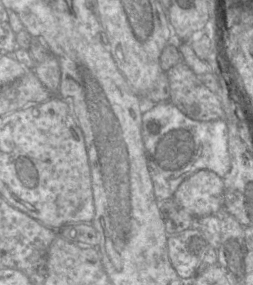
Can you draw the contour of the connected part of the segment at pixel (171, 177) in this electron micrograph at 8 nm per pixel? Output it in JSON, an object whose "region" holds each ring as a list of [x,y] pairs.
{"region":[[[160,102],[143,113],[141,132],[157,202],[172,198],[179,185],[199,170],[211,170],[224,179],[231,169],[225,120],[193,120],[172,102]]]}

